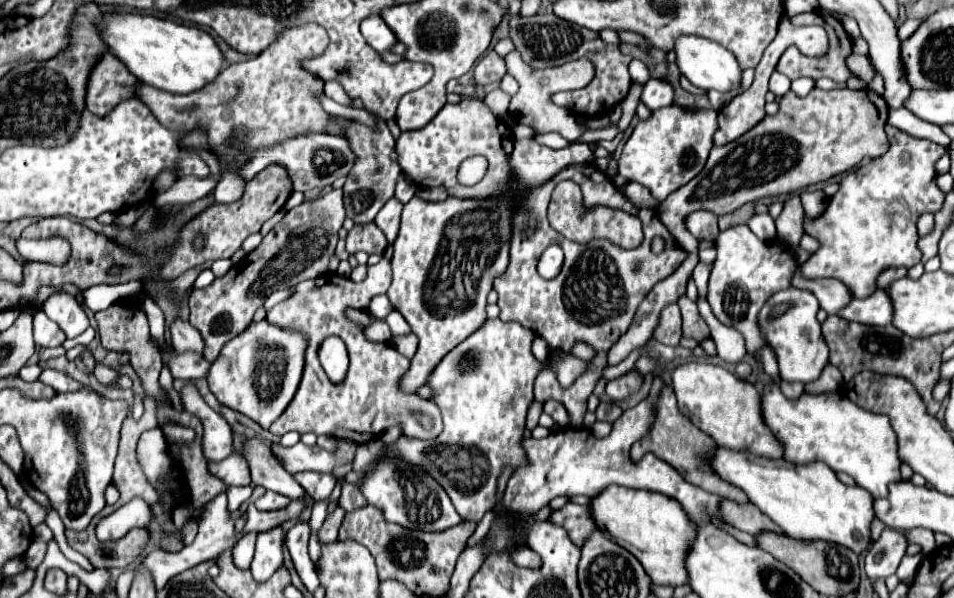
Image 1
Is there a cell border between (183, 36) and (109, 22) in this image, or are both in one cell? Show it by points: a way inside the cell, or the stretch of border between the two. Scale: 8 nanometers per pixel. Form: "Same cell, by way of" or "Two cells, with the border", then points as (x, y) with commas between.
Same cell, by way of (176, 38)

